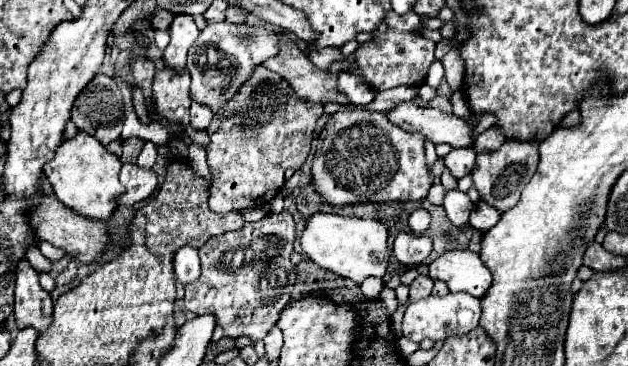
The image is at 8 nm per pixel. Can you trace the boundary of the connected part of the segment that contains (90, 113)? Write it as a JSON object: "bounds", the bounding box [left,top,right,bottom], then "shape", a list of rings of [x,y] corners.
{"bounds":[72,74,124,146],"shape":[[[96,74],[74,100],[72,120],[78,130],[96,136],[104,146],[118,140],[124,124],[124,102],[114,78]]]}

